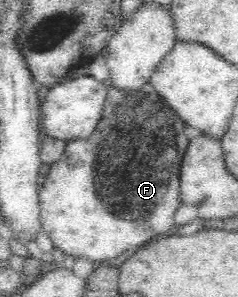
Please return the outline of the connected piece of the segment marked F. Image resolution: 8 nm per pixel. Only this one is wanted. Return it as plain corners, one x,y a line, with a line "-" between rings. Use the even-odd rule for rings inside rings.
110,75
102,82
106,88
106,97
102,106
101,116
94,131
91,131
90,135
85,138
73,139
67,143
63,154
49,165
46,179
37,191
39,194
40,231
47,234
52,241
52,245
58,247
66,255
74,258
86,257
86,259
93,261
95,265
108,260
112,261
112,259
118,258
129,249
137,249
147,241
162,236
172,229
174,213
176,213
180,203
180,167
189,145
188,135
186,135
188,123
178,115
178,111
168,104
168,100
160,96
160,93
156,92
156,90
144,91
142,86
133,90
114,86

